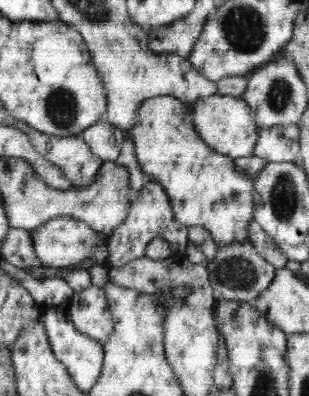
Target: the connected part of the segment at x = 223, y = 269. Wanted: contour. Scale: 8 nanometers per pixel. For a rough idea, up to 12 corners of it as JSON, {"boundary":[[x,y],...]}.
{"boundary":[[250,241],[217,249],[206,266],[214,295],[253,303],[276,269]]}

